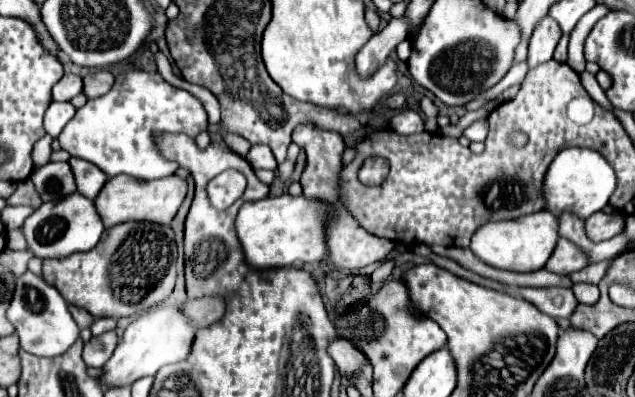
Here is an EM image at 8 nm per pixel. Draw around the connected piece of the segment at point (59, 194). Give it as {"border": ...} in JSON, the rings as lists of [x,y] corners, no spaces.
{"border":[[[48,163],[44,167],[36,167],[32,179],[42,201],[58,201],[76,191],[74,173],[68,163]]]}

